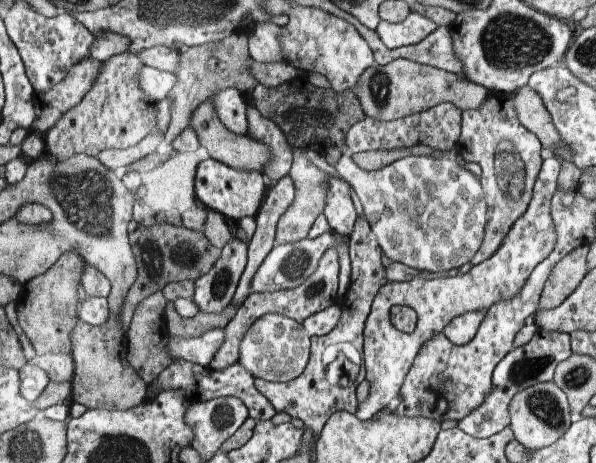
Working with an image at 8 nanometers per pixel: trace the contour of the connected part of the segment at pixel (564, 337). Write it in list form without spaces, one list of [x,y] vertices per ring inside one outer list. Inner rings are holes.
[[[539,330],[528,344],[511,349],[503,357],[503,360],[497,363],[492,372],[491,392],[488,392],[488,395],[477,408],[474,408],[465,418],[457,421],[457,427],[478,439],[486,439],[500,433],[510,425],[508,408],[513,396],[537,383],[553,381],[557,365],[567,360],[572,354],[570,335],[559,331],[543,332]]]

